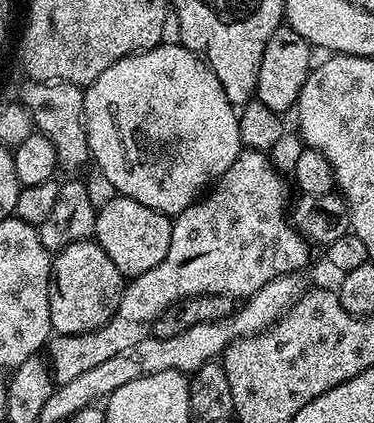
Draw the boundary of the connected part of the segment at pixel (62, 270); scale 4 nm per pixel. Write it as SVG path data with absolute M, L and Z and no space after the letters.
M92 239L58 251L51 264L50 322L58 334L83 334L103 327L116 311L125 285L124 275L109 254Z

